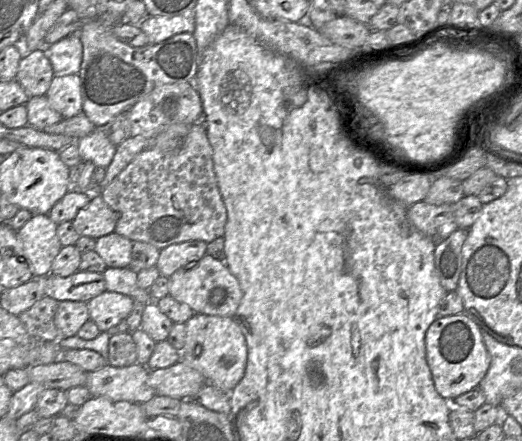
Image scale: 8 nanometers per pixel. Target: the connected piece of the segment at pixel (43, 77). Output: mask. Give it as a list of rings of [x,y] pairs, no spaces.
[[[41,49],[25,53],[21,59],[16,80],[29,97],[45,95],[55,77],[52,65]]]

